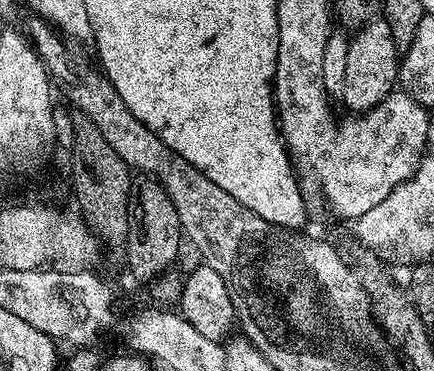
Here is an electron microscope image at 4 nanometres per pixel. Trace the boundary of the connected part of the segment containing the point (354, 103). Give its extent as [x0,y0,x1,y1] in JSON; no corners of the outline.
[342,19,401,115]

